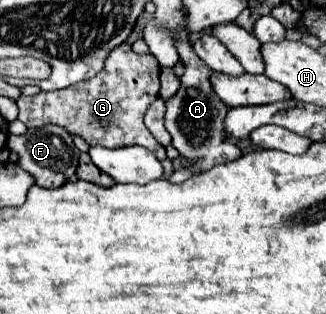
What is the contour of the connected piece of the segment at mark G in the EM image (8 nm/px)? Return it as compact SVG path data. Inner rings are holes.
M128 43L118 45L108 55L104 69L84 81L76 83L66 89L58 91L42 91L34 97L20 97L18 109L20 109L20 121L26 127L42 127L42 125L60 125L72 135L80 135L90 147L128 147L128 145L140 145L150 149L160 161L166 161L166 149L152 137L148 127L144 125L144 115L148 107L158 99L158 75L160 65L156 63L156 57L152 53L138 55L132 51Z

